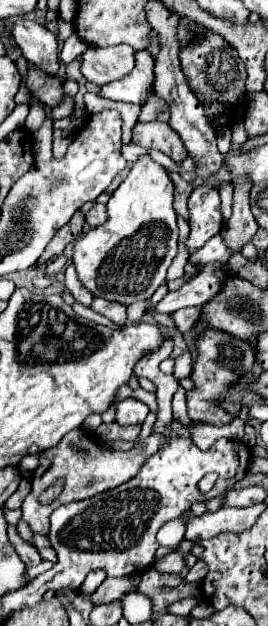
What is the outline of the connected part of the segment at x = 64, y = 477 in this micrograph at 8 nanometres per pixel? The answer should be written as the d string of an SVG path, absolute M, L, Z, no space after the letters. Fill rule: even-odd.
M78 427L78 431L70 431L70 435L66 435L56 447L42 453L40 465L36 467L36 471L32 475L32 491L22 503L22 513L24 513L22 519L30 525L30 529L34 533L48 535L48 531L50 531L48 517L52 515L52 511L58 505L66 505L66 503L72 503L72 501L82 501L82 499L94 497L94 495L98 495L106 489L112 489L112 487L118 487L118 485L126 483L130 477L138 475L144 461L150 455L158 453L166 443L168 443L168 439L164 435L152 433L144 443L140 443L138 447L132 447L130 451L108 451L108 449L100 449L96 435L84 431L82 427ZM56 481L64 483L64 489L62 489L60 497L56 501L48 503L48 505L40 503L40 495L48 487L52 487Z

